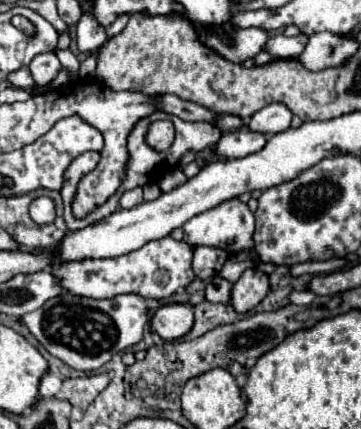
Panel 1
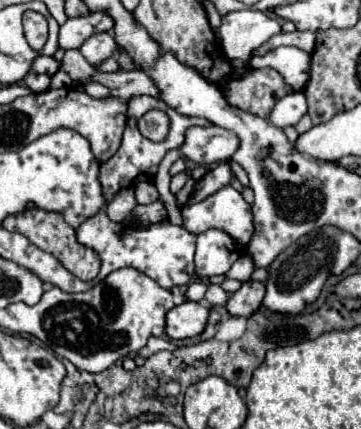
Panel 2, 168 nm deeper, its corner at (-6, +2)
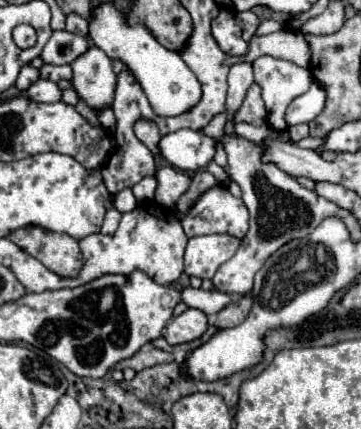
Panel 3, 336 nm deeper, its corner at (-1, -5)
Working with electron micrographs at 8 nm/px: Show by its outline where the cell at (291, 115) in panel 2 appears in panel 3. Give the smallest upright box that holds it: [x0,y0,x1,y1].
[286,81,326,127]

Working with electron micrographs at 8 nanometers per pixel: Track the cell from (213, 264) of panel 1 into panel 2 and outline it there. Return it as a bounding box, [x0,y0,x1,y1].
[195,230,243,278]

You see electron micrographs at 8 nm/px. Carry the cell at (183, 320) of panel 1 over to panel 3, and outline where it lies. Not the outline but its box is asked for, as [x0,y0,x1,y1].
[164,309,208,345]

